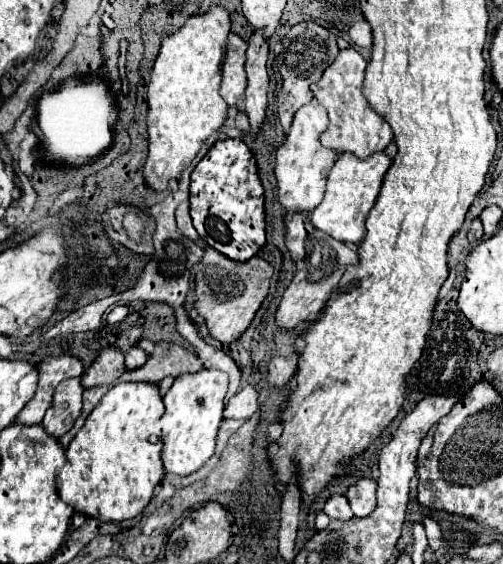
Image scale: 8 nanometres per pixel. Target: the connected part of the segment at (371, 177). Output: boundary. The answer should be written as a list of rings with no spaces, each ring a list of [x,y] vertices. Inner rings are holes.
[[[340,153],[330,175],[328,175],[328,189],[322,199],[322,203],[310,213],[310,223],[324,231],[326,235],[348,241],[348,243],[360,243],[366,235],[364,221],[380,193],[380,185],[384,179],[384,173],[390,167],[390,159],[384,153],[374,153],[368,159],[358,159],[352,153]]]

